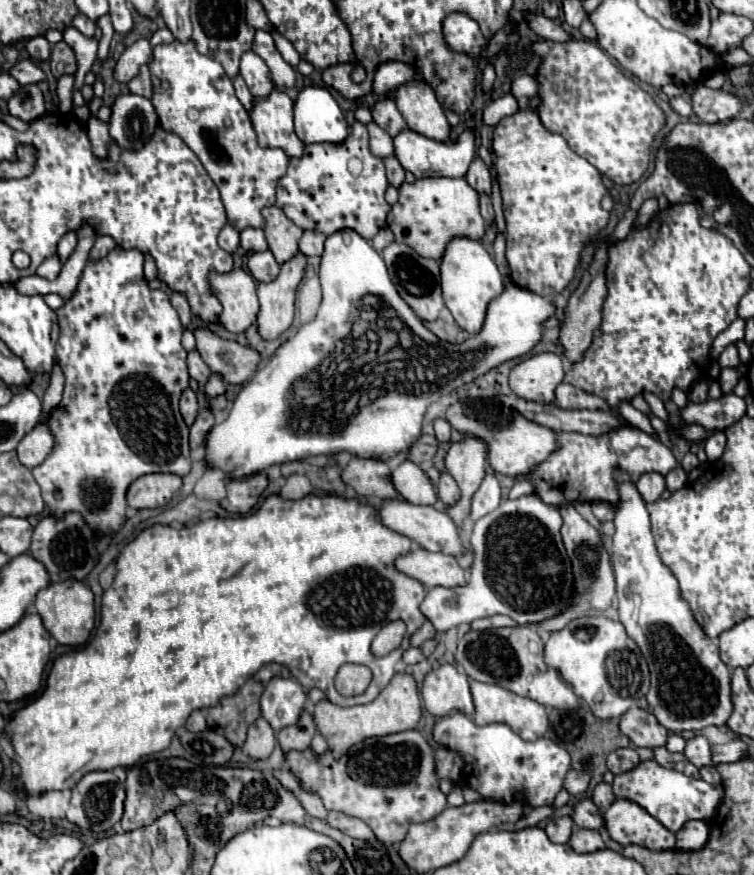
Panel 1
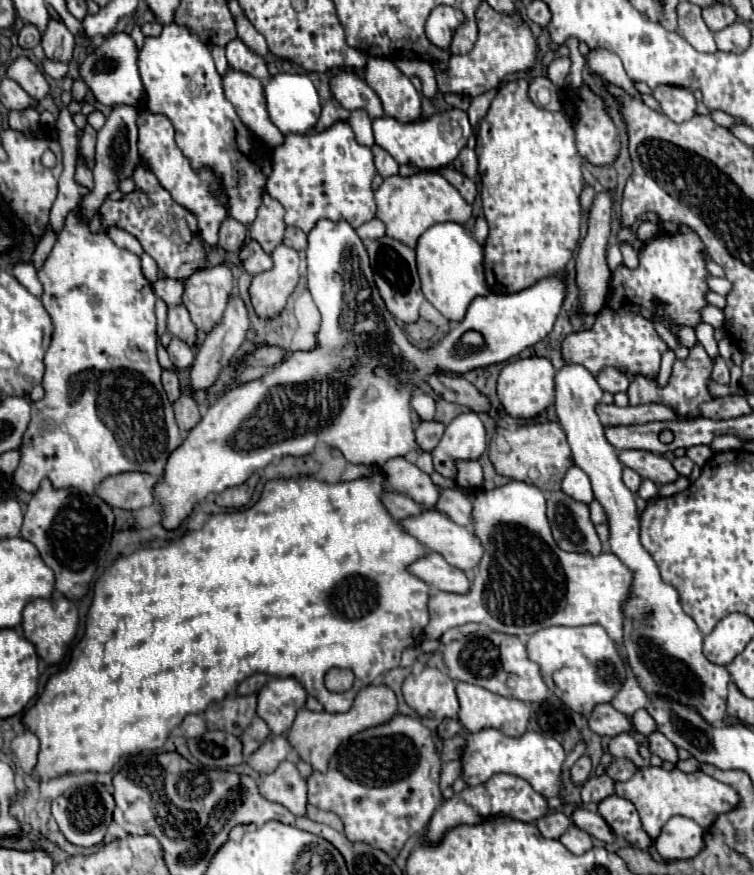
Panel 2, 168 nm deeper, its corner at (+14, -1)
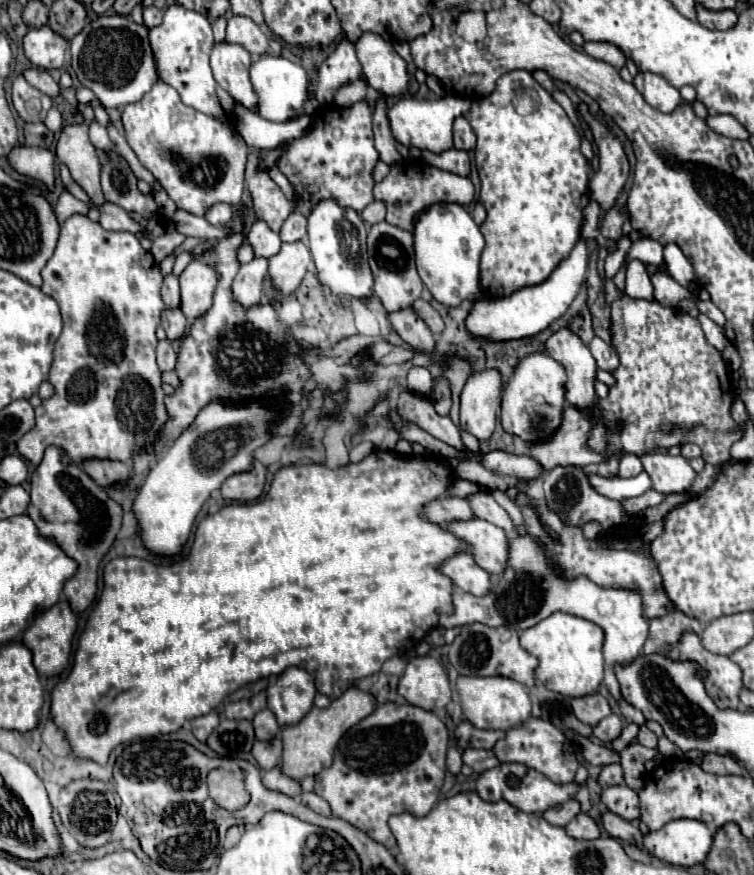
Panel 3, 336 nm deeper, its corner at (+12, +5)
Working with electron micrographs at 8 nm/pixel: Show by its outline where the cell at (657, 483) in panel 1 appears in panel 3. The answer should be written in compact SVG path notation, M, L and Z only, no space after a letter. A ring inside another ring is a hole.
M626 454L626 456L620 458L620 472L618 472L618 476L622 476L622 478L632 478L632 476L638 476L642 470L644 470L644 468L642 468L642 462L640 462L638 456Z

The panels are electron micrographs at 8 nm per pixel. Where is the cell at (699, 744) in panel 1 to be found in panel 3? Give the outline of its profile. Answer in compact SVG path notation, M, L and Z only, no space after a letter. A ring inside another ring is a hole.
M640 726L638 736L636 736L636 742L640 742L640 744L642 744L642 746L646 746L646 748L656 748L658 738L654 736L654 732L650 732L650 730L648 730L648 726Z

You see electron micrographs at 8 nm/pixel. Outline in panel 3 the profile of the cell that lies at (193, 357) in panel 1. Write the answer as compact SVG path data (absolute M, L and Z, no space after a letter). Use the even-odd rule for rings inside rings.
M166 308L162 312L162 328L168 334L168 340L180 340L186 332L186 316L180 308Z

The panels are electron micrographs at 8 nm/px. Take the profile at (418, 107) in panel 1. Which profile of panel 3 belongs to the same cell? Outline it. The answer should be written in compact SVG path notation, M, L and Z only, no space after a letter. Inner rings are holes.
M364 32L356 42L356 54L366 82L382 96L400 96L408 88L406 62L394 46L374 32Z

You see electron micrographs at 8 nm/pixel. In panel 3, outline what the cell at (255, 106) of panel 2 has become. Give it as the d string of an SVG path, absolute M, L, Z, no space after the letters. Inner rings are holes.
M216 42L210 54L210 66L216 82L242 106L256 108L258 98L248 78L248 68L252 64L250 54L240 44Z

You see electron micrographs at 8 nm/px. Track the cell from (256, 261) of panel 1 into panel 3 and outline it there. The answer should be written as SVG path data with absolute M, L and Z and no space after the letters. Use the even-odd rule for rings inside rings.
M256 220L248 232L248 242L252 244L256 256L270 258L280 250L280 236L270 230L270 226L264 220Z

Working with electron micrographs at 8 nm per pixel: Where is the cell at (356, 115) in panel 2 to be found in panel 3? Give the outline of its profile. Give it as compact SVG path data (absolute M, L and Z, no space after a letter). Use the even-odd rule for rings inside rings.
M352 80L350 84L342 84L342 88L338 88L338 92L334 92L334 102L338 106L352 106L358 100L366 98L366 90L368 90L368 82L366 80Z

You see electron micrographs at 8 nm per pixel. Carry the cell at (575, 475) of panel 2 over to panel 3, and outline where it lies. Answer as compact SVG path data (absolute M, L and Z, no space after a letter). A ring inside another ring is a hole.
M640 472L634 478L618 478L618 476L616 478L600 478L598 474L588 474L588 478L590 478L590 484L602 496L608 496L614 500L634 498L634 496L640 496L652 488L650 476L646 472Z

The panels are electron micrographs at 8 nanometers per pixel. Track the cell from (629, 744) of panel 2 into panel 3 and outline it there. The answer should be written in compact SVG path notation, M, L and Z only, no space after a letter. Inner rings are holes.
M606 716L596 726L592 726L592 734L606 744L616 740L620 732L622 732L622 720L618 716Z

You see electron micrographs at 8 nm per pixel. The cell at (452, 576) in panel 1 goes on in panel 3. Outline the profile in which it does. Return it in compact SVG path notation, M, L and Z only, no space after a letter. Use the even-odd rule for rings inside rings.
M464 552L464 554L456 554L450 560L446 560L442 564L442 574L446 574L448 578L452 578L452 582L462 588L464 592L470 592L474 596L486 596L486 592L490 592L492 582L490 582L490 574L482 568L478 568L478 564L474 562L474 556Z

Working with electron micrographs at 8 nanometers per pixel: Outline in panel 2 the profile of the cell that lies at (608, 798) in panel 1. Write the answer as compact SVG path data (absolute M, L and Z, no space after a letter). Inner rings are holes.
M606 774L602 776L592 776L588 782L582 786L582 802L588 804L598 804L604 798L614 794L614 780L608 778Z

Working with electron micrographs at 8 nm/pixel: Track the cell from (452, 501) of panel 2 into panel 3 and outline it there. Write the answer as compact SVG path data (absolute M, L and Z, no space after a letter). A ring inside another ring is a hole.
M482 490L474 496L468 496L468 502L476 514L476 518L482 518L486 522L492 522L494 526L500 526L506 530L508 536L514 536L514 524L512 518L508 516L508 512L492 498L490 492Z

